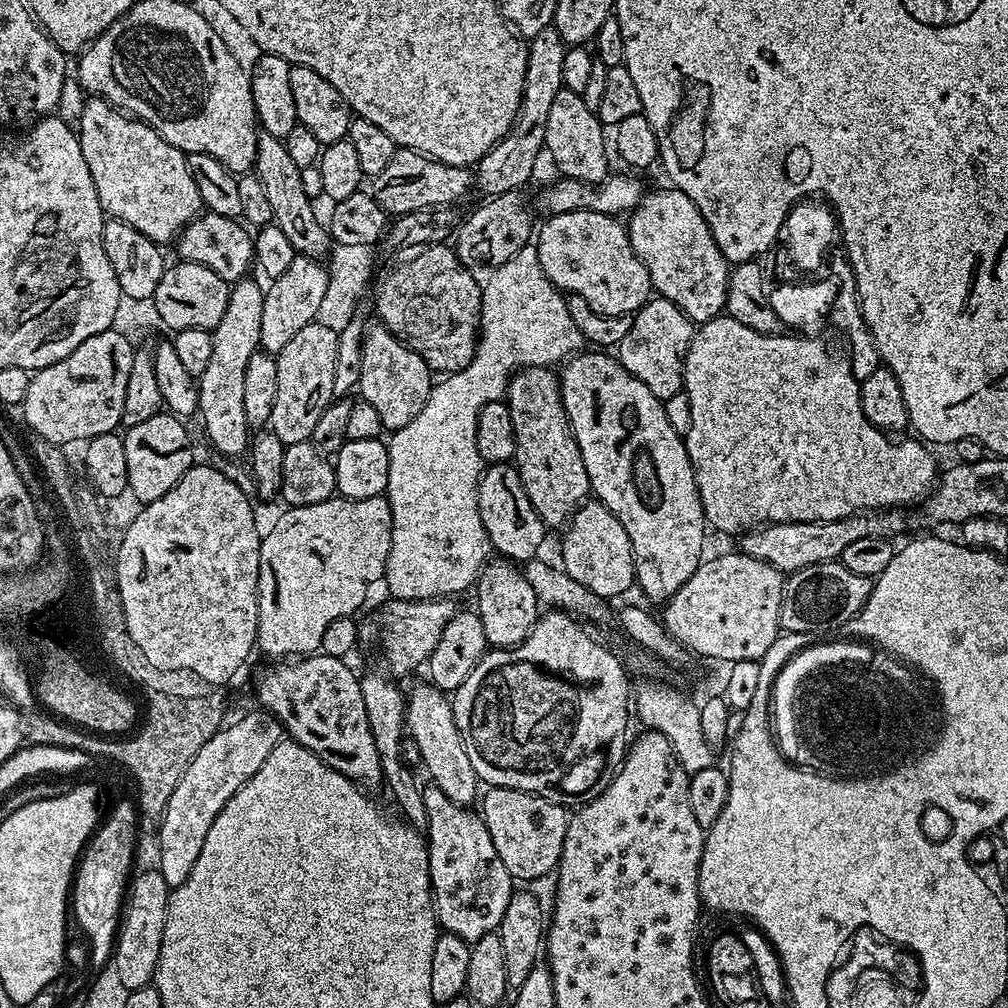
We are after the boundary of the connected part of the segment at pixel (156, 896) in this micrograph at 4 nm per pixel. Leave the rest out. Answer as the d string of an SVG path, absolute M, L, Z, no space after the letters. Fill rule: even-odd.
M159 871L150 873L136 872L131 877L122 909L122 919L118 924L114 955L111 964L118 968L120 981L128 989L146 988L153 983L158 958L162 950L162 938L166 934L166 910L170 890L162 882Z

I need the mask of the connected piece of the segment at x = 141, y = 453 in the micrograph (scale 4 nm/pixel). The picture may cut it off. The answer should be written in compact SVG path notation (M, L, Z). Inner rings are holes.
M162 410L154 418L146 418L146 422L138 422L138 426L123 433L128 488L134 490L141 504L162 498L162 494L169 492L180 481L182 474L186 474L186 470L192 467L191 450L194 441L189 429L184 429L184 424L181 417Z

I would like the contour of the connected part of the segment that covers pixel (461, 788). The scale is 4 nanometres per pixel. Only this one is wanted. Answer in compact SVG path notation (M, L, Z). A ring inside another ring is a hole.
M423 683L414 685L412 693L409 691L406 696L404 719L407 735L416 743L416 752L434 787L442 790L450 802L471 805L471 800L476 796L478 777L466 755L466 746L452 713L451 699L441 689L432 687L431 683Z

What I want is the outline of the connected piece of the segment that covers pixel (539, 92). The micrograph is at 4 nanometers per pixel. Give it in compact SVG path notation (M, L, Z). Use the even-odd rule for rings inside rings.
M554 26L546 30L538 30L538 34L531 36L527 45L526 82L522 84L522 102L518 106L518 114L514 118L510 130L497 144L493 144L492 149L482 157L474 168L475 187L481 188L485 192L483 195L488 198L523 189L523 184L531 178L532 171L536 168L536 159L539 158L540 152L542 156L545 151L544 139L546 138L546 121L550 114L550 106L554 103L554 97L558 95L558 90L564 87L562 62L566 57L569 45L565 44L562 34L558 34L558 30Z

